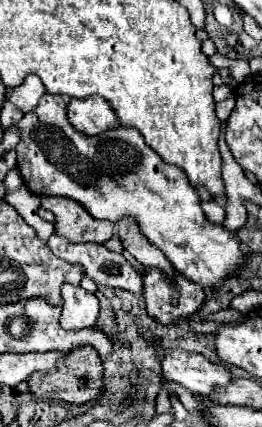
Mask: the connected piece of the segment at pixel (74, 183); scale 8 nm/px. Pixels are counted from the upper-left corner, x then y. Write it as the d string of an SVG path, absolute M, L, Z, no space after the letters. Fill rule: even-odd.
M46 93L40 99L38 107L26 113L18 123L18 127L22 129L22 141L16 147L18 171L24 183L28 183L32 193L70 197L82 203L94 219L108 219L108 221L118 221L124 217L136 219L148 241L170 259L174 269L204 289L220 289L226 277L238 273L238 269L246 263L246 253L240 249L238 239L232 237L230 231L226 231L222 225L208 221L208 217L200 207L202 201L196 189L190 185L186 173L180 167L162 161L160 155L154 153L154 149L150 149L144 143L144 137L138 129L118 127L98 137L88 137L76 131L74 125L68 121L66 107L68 107L66 97ZM118 165L124 165L122 173Z

